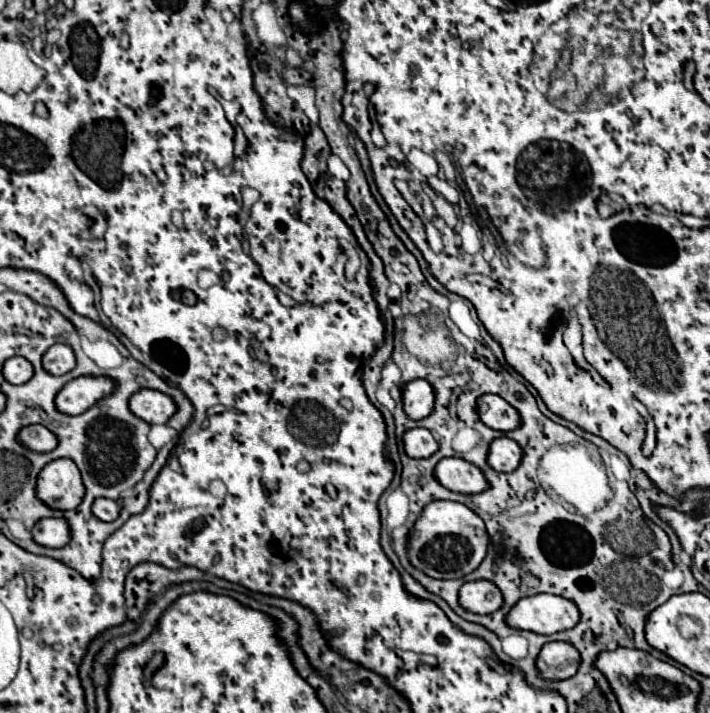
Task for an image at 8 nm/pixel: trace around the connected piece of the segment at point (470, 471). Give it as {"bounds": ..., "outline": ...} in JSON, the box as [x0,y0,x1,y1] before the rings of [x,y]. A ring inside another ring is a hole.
{"bounds":[435,458,491,494],"outline":[[[443,458],[435,468],[435,476],[445,488],[453,492],[481,494],[485,488],[491,488],[485,480],[485,474],[475,464],[469,464],[461,458]]]}

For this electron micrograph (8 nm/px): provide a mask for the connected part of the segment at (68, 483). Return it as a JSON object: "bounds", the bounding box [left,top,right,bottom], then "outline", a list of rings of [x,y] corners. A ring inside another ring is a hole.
{"bounds":[37,458,85,508],"outline":[[[59,458],[47,464],[37,480],[37,496],[51,508],[77,508],[85,496],[85,486],[77,464],[69,458]]]}

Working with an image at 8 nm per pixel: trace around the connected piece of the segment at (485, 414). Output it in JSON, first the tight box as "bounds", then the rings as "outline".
{"bounds":[477,394,521,432],"outline":[[[483,394],[477,400],[477,410],[481,420],[493,430],[511,432],[521,426],[521,414],[497,394]]]}

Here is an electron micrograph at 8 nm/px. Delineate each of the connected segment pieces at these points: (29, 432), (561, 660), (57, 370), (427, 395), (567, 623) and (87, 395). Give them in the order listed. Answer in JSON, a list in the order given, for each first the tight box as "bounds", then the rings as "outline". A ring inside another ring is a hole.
[{"bounds":[19,424,59,452],"outline":[[[41,424],[25,426],[25,428],[19,432],[19,440],[21,440],[25,446],[29,446],[31,450],[35,450],[35,452],[51,452],[51,450],[55,450],[57,444],[59,444],[57,436],[55,436],[51,430],[47,430],[45,426],[41,426]]]},{"bounds":[537,642,581,680],"outline":[[[549,642],[541,648],[537,658],[537,668],[543,678],[563,680],[571,678],[581,664],[581,654],[573,644],[565,642]]]},{"bounds":[43,344,75,374],"outline":[[[55,344],[51,346],[45,356],[43,356],[43,368],[51,374],[65,374],[71,372],[75,368],[75,356],[73,356],[73,348],[69,348],[67,344]]]},{"bounds":[403,380,435,420],"outline":[[[413,380],[403,388],[403,408],[411,420],[423,420],[433,412],[435,392],[427,380]]]},{"bounds":[507,594,581,634],"outline":[[[537,594],[521,598],[507,616],[507,624],[519,630],[531,630],[537,634],[555,634],[569,630],[581,620],[577,604],[563,596]]]},{"bounds":[55,376,117,414],"outline":[[[79,376],[71,380],[55,398],[55,406],[65,414],[83,414],[89,410],[101,396],[109,396],[117,382],[109,376]]]}]

